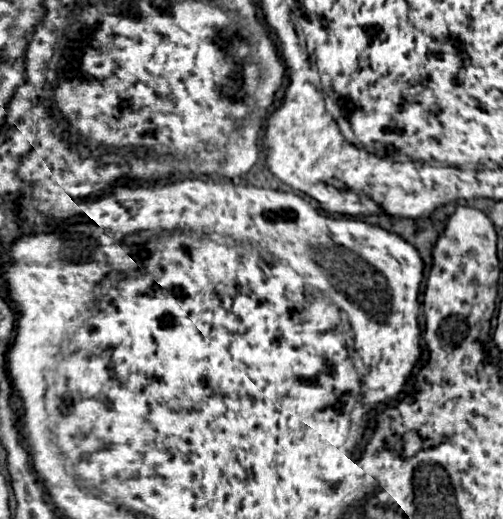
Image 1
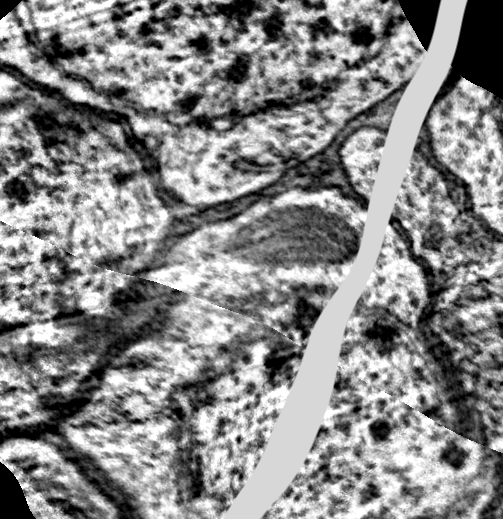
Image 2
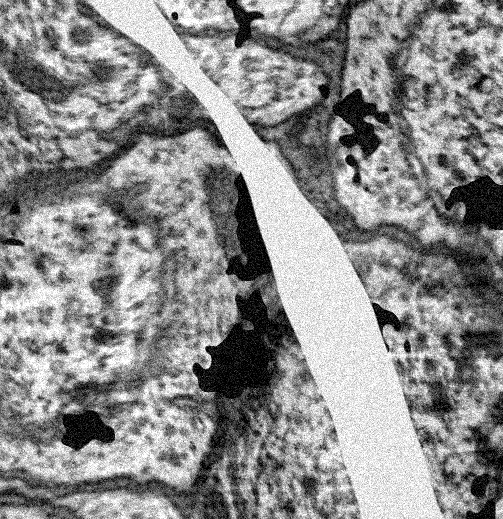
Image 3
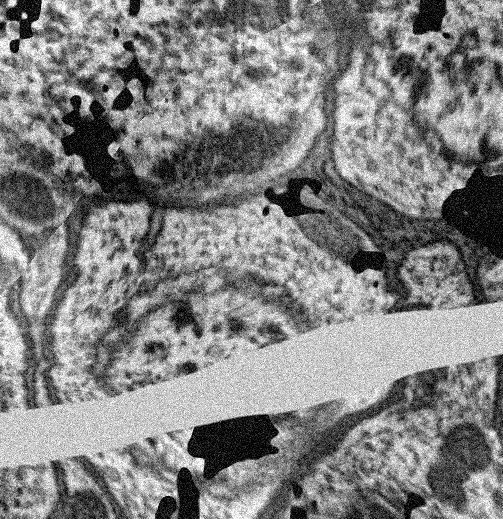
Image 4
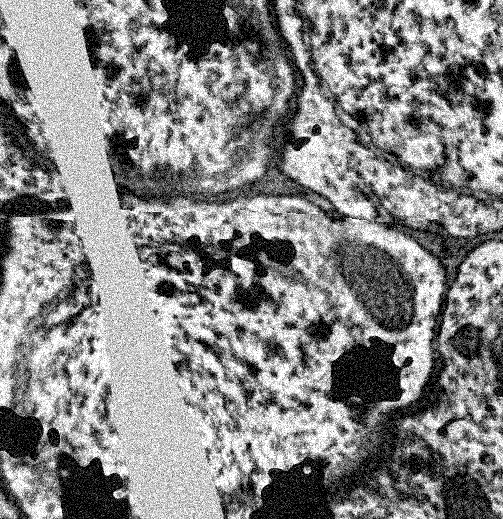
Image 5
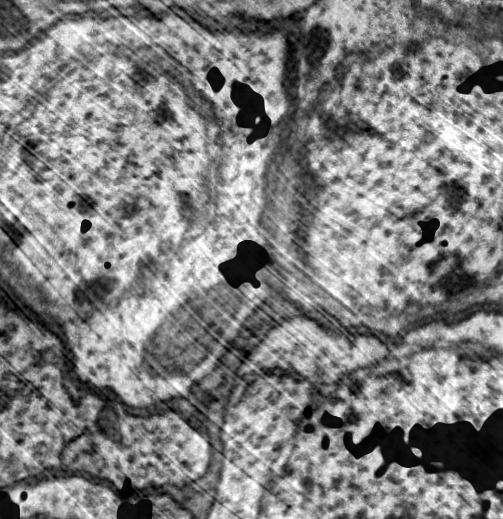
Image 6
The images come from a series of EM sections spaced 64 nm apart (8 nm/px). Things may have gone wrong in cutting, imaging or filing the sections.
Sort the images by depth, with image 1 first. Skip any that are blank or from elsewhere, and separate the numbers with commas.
1, 5, 2, 6, 3, 4

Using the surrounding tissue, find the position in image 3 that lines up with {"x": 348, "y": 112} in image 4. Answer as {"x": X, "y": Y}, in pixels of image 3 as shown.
{"x": 406, "y": 213}

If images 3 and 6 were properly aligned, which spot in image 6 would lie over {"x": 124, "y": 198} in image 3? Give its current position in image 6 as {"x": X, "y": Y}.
{"x": 93, "y": 291}

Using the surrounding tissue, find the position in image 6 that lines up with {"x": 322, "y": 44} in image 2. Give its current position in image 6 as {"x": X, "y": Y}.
{"x": 300, "y": 506}

